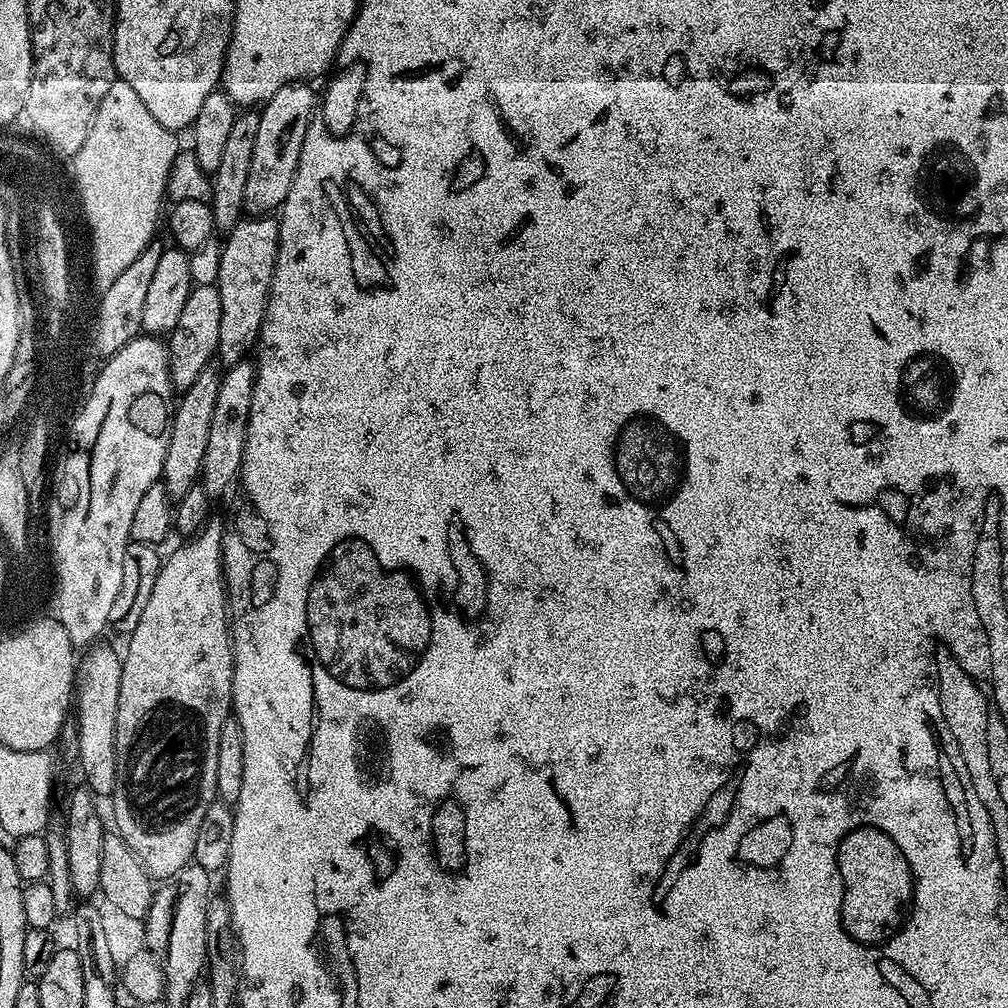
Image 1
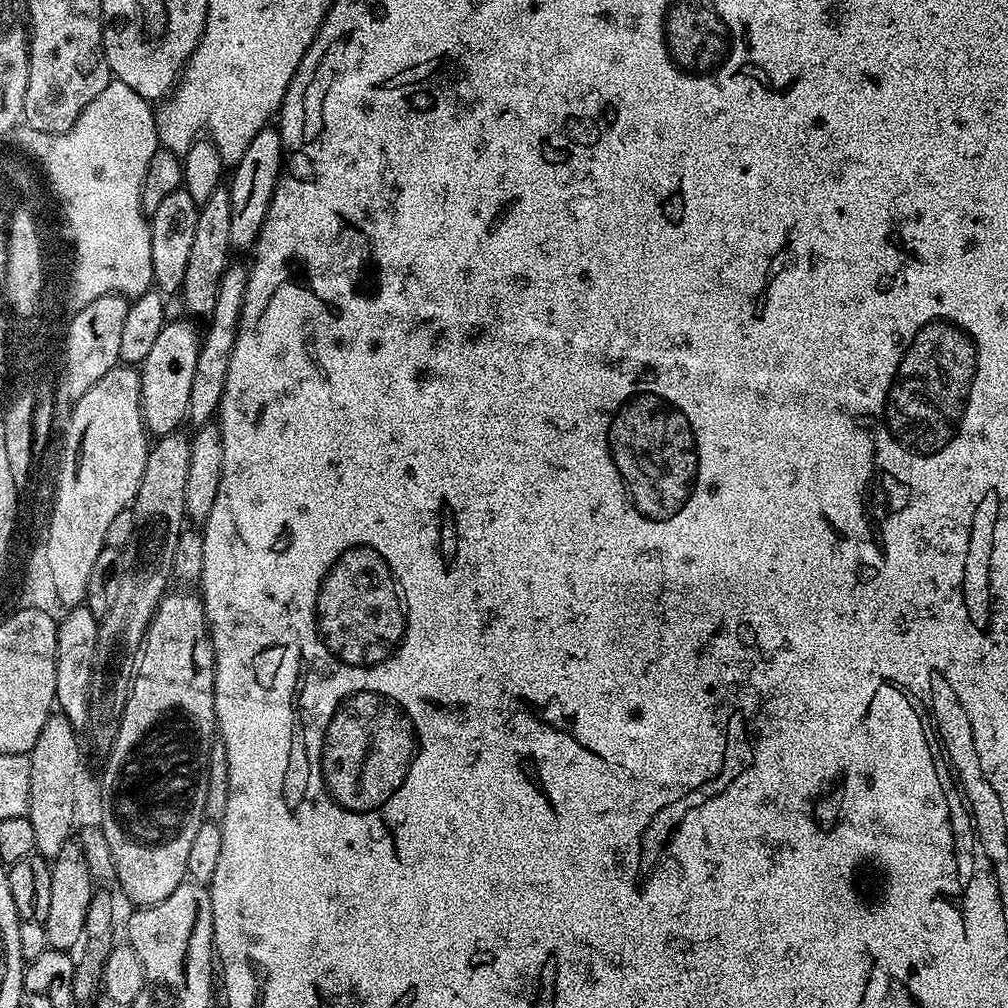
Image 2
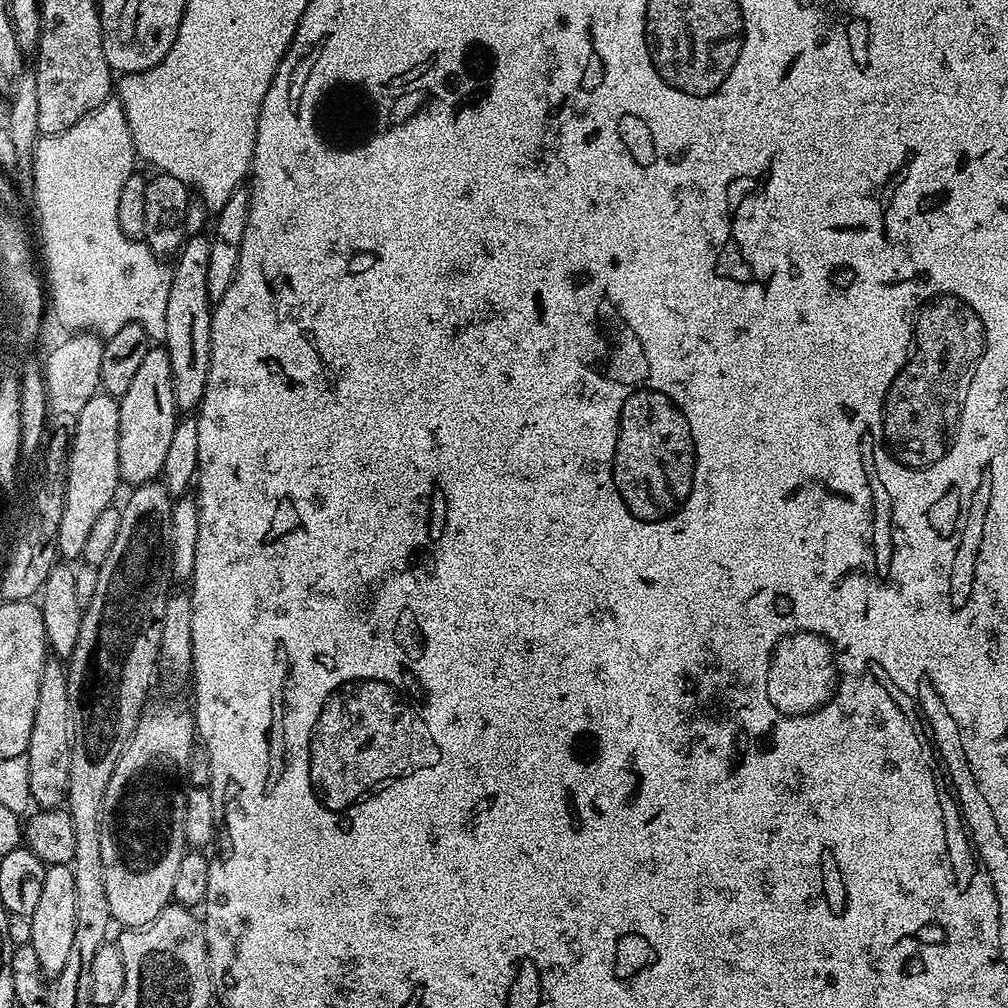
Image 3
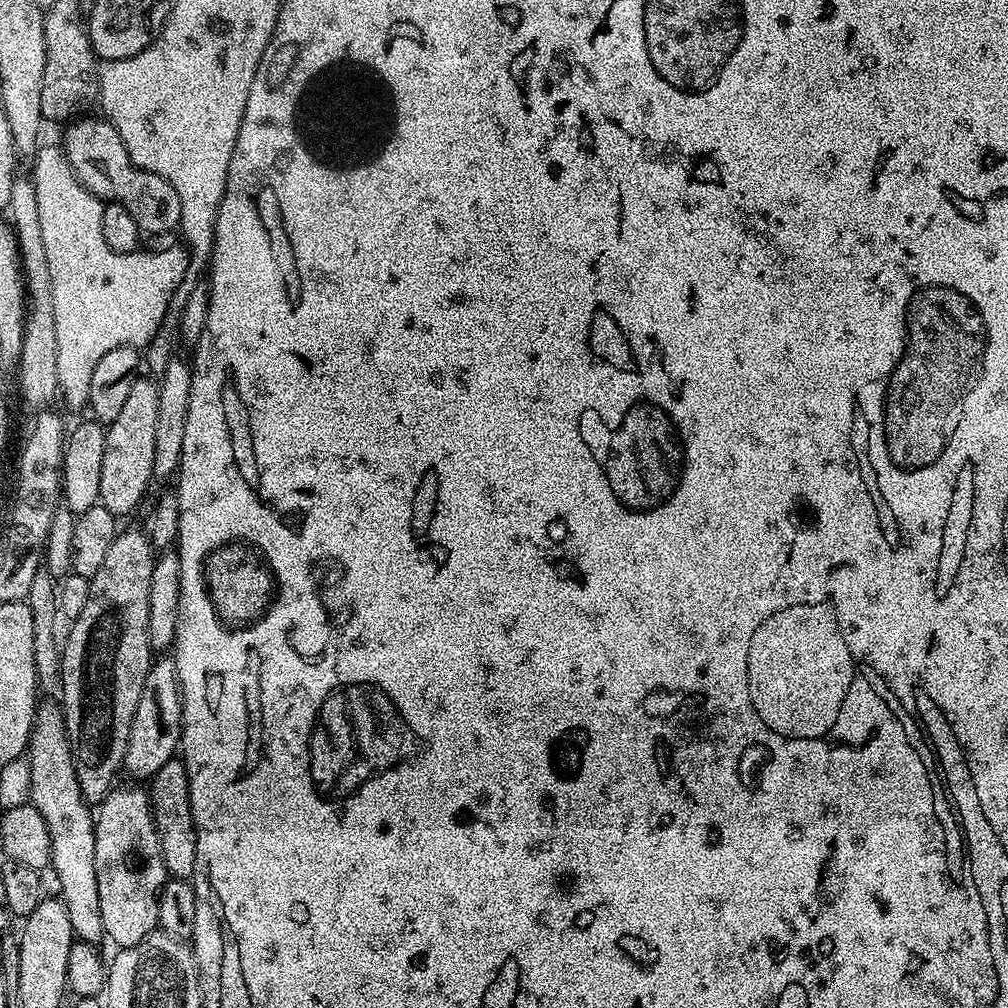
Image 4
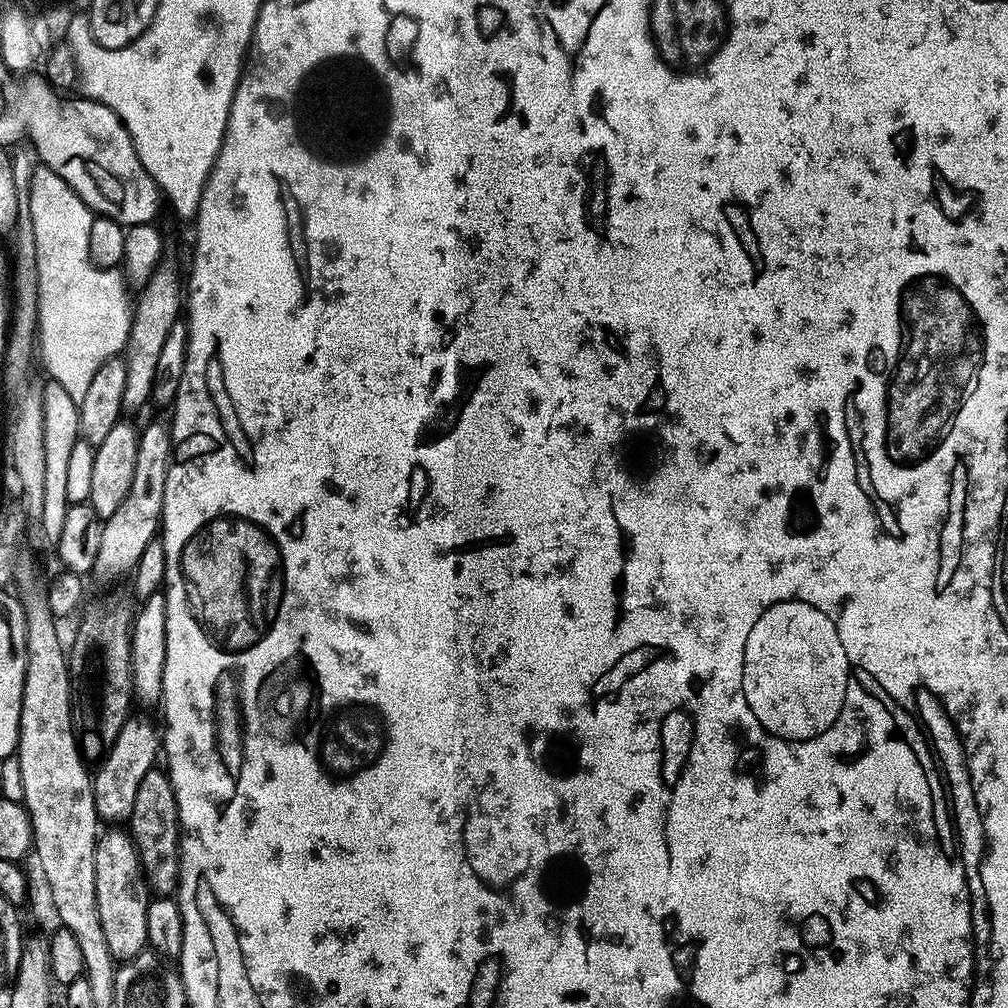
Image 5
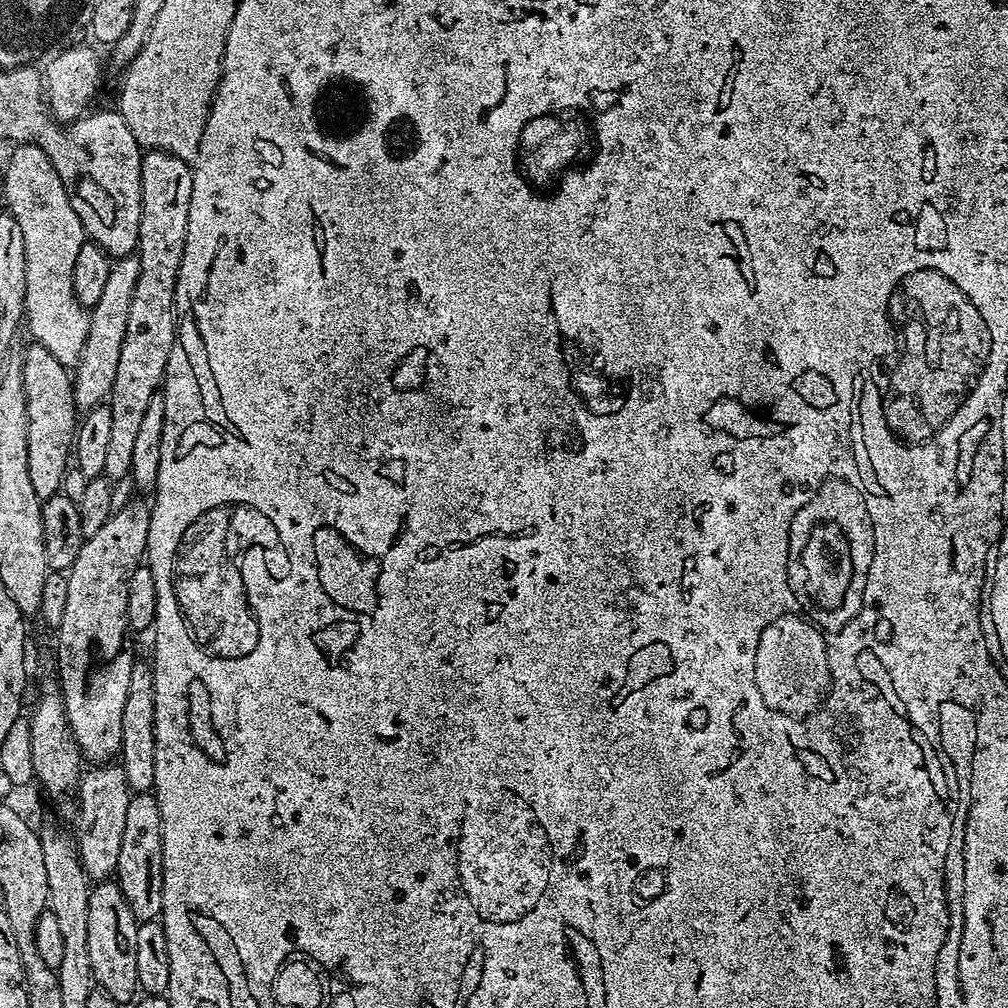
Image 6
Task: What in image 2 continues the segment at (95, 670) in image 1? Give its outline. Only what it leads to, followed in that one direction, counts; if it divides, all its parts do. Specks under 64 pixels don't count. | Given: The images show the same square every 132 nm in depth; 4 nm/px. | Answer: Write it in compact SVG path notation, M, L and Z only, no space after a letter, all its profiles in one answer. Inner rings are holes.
M76 606L67 613L63 621L59 621L56 629L58 650L56 651L56 703L55 707L77 730L87 729L90 714L90 690L92 689L92 671L96 668L96 647L98 646L98 630L100 620L88 609L88 606Z

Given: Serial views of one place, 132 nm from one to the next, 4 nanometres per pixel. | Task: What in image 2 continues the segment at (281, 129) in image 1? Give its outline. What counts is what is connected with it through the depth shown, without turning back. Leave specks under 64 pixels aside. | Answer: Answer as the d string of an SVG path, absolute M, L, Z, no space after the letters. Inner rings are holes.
M275 127L263 128L254 134L252 141L246 146L246 154L234 165L236 172L230 183L230 242L233 249L251 249L260 237L262 226L266 222L266 214L270 210L270 202L274 198L276 180L280 177L286 153L282 146L282 138Z

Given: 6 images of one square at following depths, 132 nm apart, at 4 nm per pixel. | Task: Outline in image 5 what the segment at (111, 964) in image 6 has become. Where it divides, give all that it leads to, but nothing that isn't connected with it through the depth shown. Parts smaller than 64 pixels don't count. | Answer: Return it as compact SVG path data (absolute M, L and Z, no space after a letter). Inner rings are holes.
M127 831L112 832L99 839L96 846L96 873L94 886L98 898L98 922L106 936L113 961L131 962L145 951L146 910L150 893L140 871L140 859Z

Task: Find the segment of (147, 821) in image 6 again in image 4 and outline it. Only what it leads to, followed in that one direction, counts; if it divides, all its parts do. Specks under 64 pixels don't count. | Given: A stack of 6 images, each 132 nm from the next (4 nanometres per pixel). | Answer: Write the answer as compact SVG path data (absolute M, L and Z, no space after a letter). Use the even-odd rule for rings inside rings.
M173 758L165 762L150 777L152 817L160 835L160 857L169 877L188 878L194 870L196 857L196 827L192 821L192 807L188 793L188 771L183 759Z

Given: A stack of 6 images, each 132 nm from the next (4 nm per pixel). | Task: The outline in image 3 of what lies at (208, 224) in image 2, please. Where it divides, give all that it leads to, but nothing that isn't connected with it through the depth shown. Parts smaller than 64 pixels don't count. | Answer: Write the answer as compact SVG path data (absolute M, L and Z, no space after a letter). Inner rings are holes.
M207 235L190 236L178 249L176 264L171 265L170 295L166 298L166 338L163 348L170 358L174 382L174 402L184 414L197 411L210 374L210 326L213 301L206 294L206 274L210 263L210 239Z

